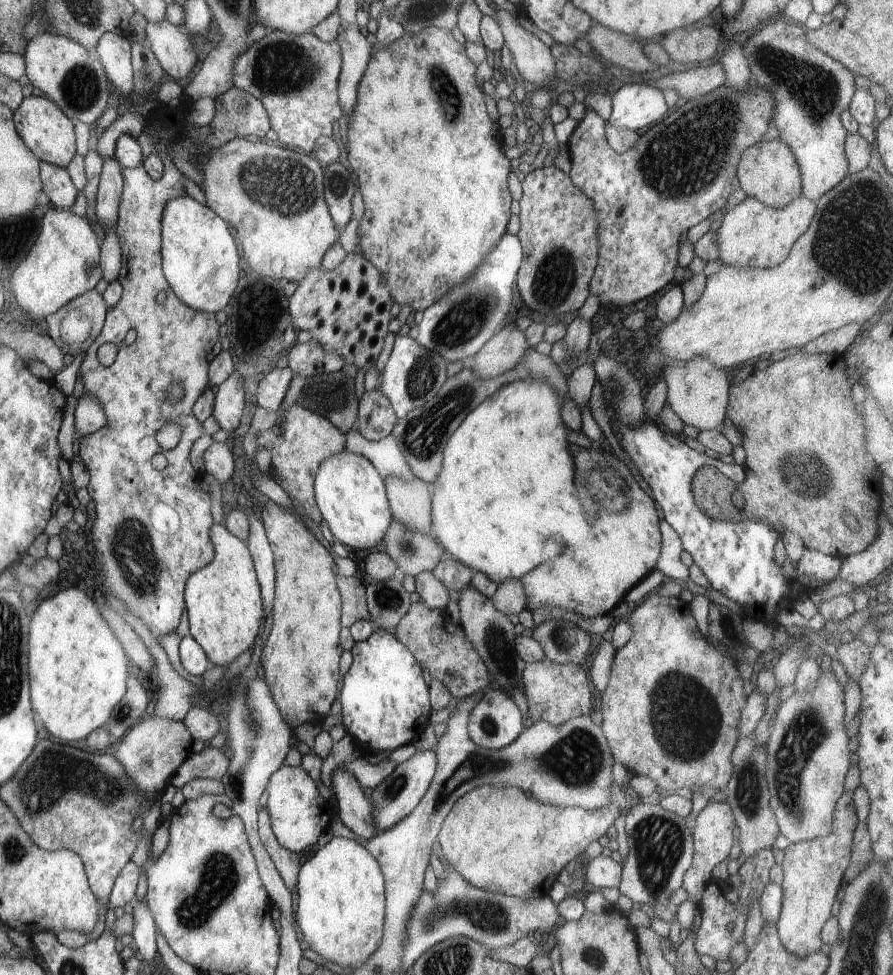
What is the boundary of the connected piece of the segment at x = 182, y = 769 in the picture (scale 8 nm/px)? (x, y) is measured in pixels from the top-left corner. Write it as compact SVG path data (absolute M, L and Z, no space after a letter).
M203 747L198 753L190 755L179 764L174 770L171 777L168 778L167 784L180 788L188 780L193 778L214 778L220 780L225 774L229 759L221 748Z

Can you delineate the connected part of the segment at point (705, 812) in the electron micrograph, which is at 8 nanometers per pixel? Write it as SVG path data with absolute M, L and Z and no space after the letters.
M725 800L707 803L697 814L692 829L692 861L682 878L681 887L687 893L688 899L697 905L706 884L711 880L711 870L729 854L729 848L734 842L734 816L730 804Z

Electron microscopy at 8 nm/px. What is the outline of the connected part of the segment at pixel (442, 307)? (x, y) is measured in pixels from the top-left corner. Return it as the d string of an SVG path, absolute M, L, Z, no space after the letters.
M503 233L481 259L476 271L422 310L415 340L423 348L441 355L447 362L469 360L493 336L493 330L509 312L515 286L513 282L522 258L519 239Z

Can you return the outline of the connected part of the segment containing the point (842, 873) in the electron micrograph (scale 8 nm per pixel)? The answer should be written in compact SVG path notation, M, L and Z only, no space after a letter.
M846 791L837 799L832 812L829 834L803 842L789 843L784 848L781 863L783 878L780 882L783 897L775 928L783 948L795 958L802 959L819 951L822 943L821 927L831 916L829 910L835 902L839 883L846 879L852 834L857 823L851 795L851 791Z

